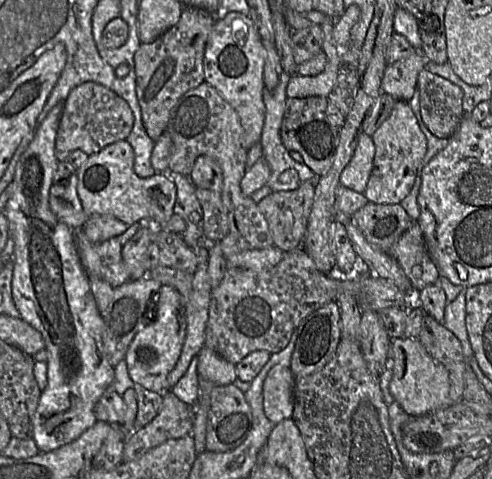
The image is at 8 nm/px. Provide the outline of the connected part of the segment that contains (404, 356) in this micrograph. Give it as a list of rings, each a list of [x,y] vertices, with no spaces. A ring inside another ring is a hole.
[[[390,338],[393,359],[390,392],[394,400],[411,416],[434,412],[453,405],[447,369],[426,351],[418,339]]]

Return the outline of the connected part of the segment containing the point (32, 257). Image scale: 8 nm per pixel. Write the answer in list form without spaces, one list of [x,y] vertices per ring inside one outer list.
[[[64,102],[54,107],[40,126],[35,139],[21,156],[12,182],[12,194],[5,208],[9,235],[14,240],[12,297],[20,318],[38,330],[45,343],[47,385],[42,390],[33,421],[33,439],[40,453],[53,451],[77,439],[97,421],[94,407],[108,389],[114,389],[114,367],[103,347],[103,316],[97,308],[90,278],[83,268],[75,231],[59,221],[49,205],[53,176],[59,161],[55,156],[57,131]]]

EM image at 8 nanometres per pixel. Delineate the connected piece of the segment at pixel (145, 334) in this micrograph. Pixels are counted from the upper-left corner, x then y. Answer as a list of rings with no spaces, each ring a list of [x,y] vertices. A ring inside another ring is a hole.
[[[162,285],[158,294],[152,295],[155,302],[150,319],[133,338],[125,355],[131,379],[138,385],[157,393],[167,389],[167,377],[177,363],[186,334],[185,307],[180,303],[178,293],[173,287]]]

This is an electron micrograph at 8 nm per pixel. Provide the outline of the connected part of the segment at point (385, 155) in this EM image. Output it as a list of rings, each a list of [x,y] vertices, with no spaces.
[[[397,101],[389,117],[371,136],[375,144],[373,169],[365,197],[377,204],[400,204],[409,194],[417,177],[418,167],[427,152],[427,140],[410,105]]]

